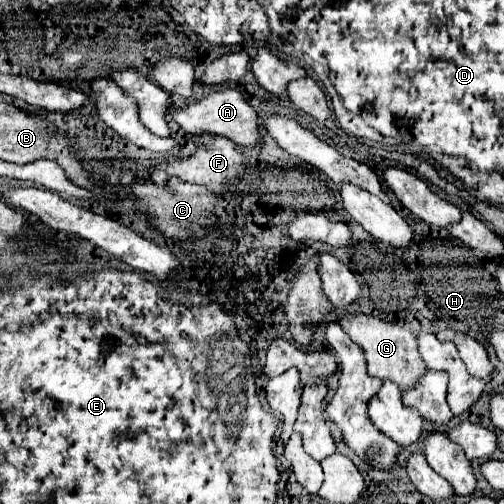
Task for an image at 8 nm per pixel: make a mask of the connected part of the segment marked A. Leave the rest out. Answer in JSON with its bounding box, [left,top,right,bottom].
[170,87,260,145]

